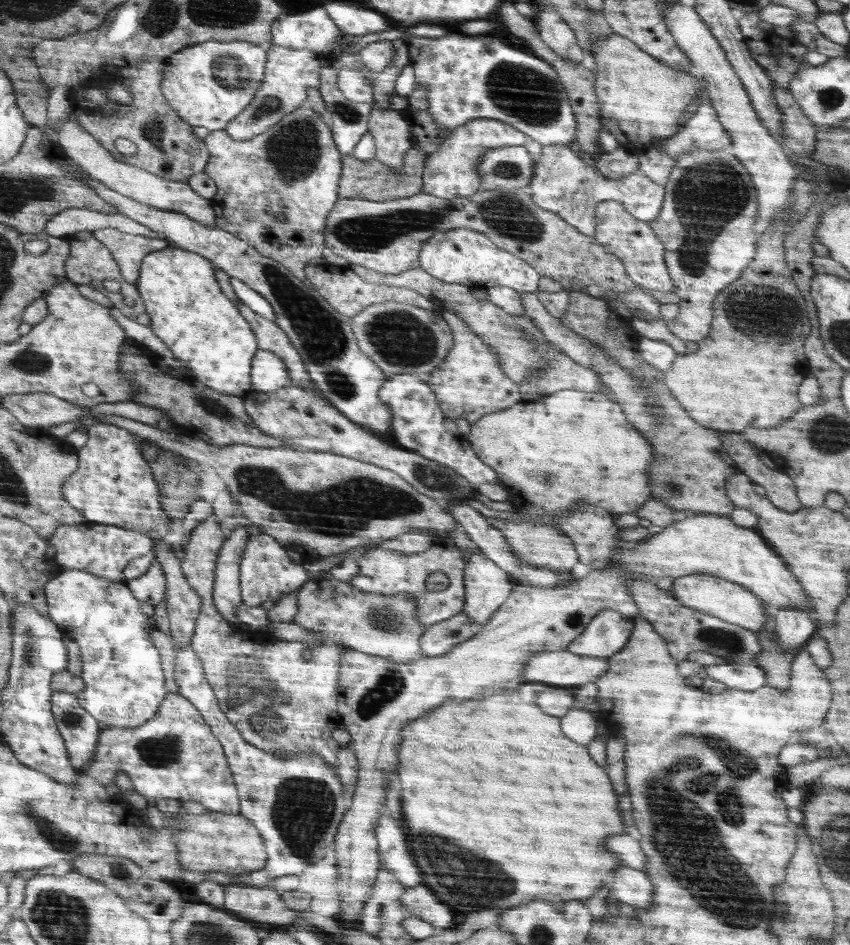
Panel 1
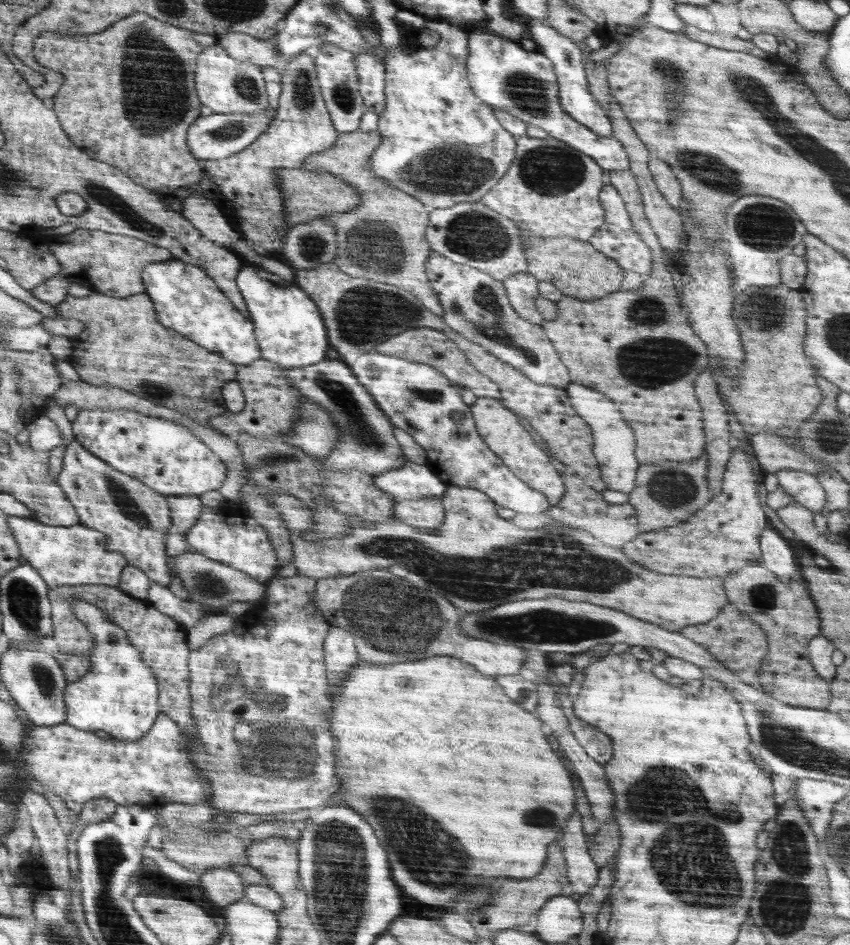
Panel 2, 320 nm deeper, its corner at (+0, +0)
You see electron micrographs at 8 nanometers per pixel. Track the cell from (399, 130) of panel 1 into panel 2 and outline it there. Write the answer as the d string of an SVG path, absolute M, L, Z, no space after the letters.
M358 129L354 133L338 133L337 139L330 150L316 154L303 166L306 170L330 170L344 182L355 186L362 197L362 201L354 208L322 216L335 223L338 256L332 261L354 277L378 281L410 292L422 301L424 307L441 316L444 307L440 298L432 291L426 276L425 264L431 251L426 235L430 224L430 209L414 195L391 186L390 182L375 176L369 170L369 161L374 150L378 150L384 142L382 134L377 130L362 132Z

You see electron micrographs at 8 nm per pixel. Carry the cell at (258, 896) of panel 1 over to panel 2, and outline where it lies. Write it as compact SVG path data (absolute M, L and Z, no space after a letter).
M209 868L199 873L199 886L216 906L225 907L245 897L244 878L232 869Z

